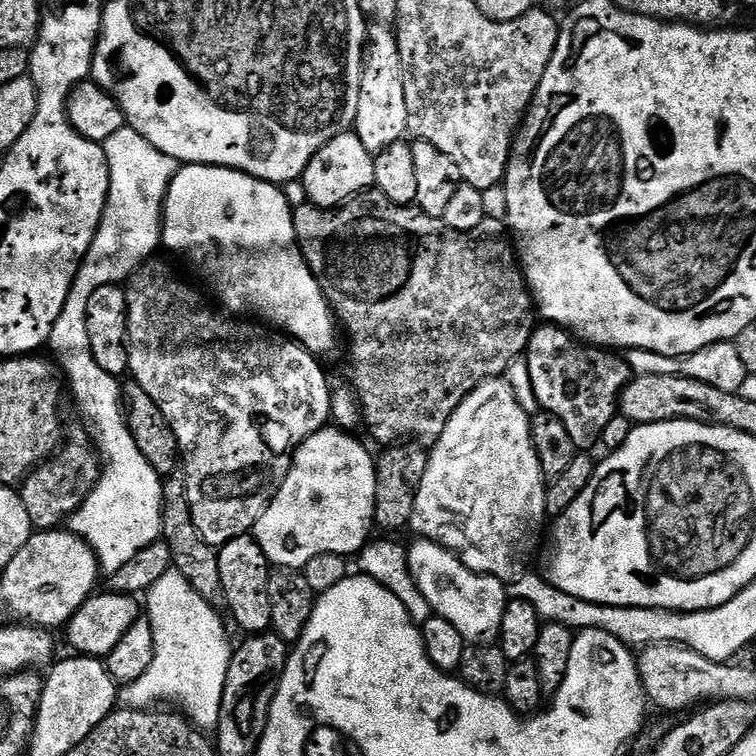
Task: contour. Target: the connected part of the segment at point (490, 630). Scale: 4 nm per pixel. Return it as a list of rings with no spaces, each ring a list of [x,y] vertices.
[[[416,538],[413,541],[413,544],[407,545],[408,569],[418,586],[418,590],[422,590],[426,602],[430,602],[433,613],[446,618],[446,622],[453,624],[458,630],[458,634],[462,634],[462,638],[468,644],[486,644],[495,641],[500,635],[502,618],[506,613],[510,599],[510,593],[504,589],[507,588],[505,581],[499,580],[496,576],[487,576],[481,572],[470,570],[461,562],[460,557],[455,552],[442,547],[441,544],[435,544],[432,540]]]

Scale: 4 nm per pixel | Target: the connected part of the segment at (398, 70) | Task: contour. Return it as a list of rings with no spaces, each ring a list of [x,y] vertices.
[[[372,24],[364,46],[364,66],[360,69],[358,114],[354,125],[356,137],[366,150],[378,153],[394,142],[404,140],[408,132],[406,90],[402,78],[402,58],[398,54],[396,33],[384,24]]]

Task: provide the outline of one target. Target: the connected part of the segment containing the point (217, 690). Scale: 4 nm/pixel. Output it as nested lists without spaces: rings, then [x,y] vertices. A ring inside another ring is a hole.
[[[169,570],[154,582],[154,586],[146,593],[146,618],[154,634],[154,658],[150,662],[150,670],[138,678],[138,682],[125,684],[119,689],[118,700],[125,708],[151,709],[159,700],[169,700],[169,705],[175,706],[190,721],[193,729],[211,733],[218,726],[222,692],[226,686],[226,670],[230,670],[230,658],[234,648],[228,645],[228,632],[220,621],[218,613],[212,609],[212,604],[177,570]]]

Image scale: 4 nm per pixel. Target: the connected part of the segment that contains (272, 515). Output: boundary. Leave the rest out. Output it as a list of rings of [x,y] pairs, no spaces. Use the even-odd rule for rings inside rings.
[[[325,426],[296,447],[282,486],[252,527],[269,565],[302,570],[318,554],[351,557],[374,532],[376,461],[360,440],[340,428]]]

